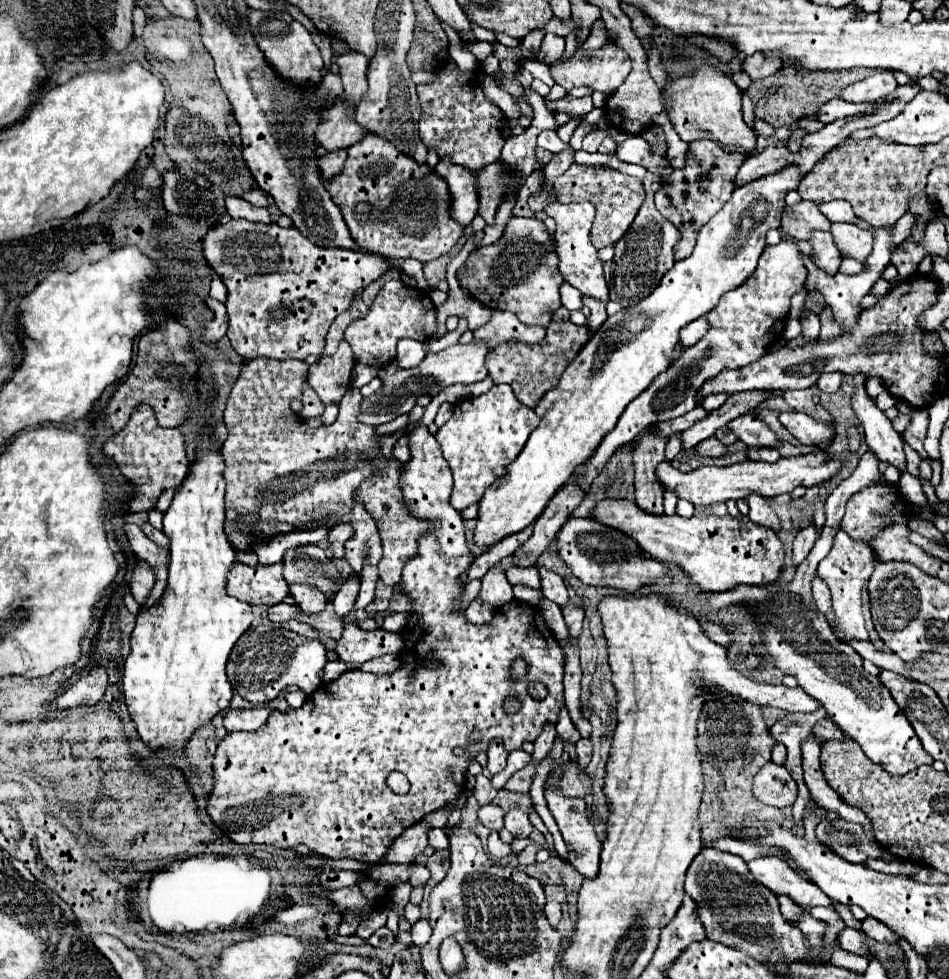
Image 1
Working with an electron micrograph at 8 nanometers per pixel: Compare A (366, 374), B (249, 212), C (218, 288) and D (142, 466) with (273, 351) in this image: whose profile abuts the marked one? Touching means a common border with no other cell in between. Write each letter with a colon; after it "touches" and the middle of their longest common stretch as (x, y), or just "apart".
A: apart
B: touches (250, 220)
C: touches (225, 286)
D: apart

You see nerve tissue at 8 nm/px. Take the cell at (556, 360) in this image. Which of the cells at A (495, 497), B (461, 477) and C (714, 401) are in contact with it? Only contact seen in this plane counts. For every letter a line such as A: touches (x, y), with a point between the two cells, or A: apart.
A: touches (562, 372)
B: touches (514, 394)
C: apart

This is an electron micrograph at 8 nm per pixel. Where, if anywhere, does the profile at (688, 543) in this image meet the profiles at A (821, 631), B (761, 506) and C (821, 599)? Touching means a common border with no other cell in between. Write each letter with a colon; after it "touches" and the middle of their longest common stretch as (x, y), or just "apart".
A: touches (740, 584)
B: touches (760, 525)
C: apart

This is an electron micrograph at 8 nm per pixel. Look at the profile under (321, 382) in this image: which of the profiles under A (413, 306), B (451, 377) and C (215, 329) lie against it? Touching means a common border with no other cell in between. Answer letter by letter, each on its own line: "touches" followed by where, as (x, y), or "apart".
A: touches (351, 349)
B: apart
C: apart

